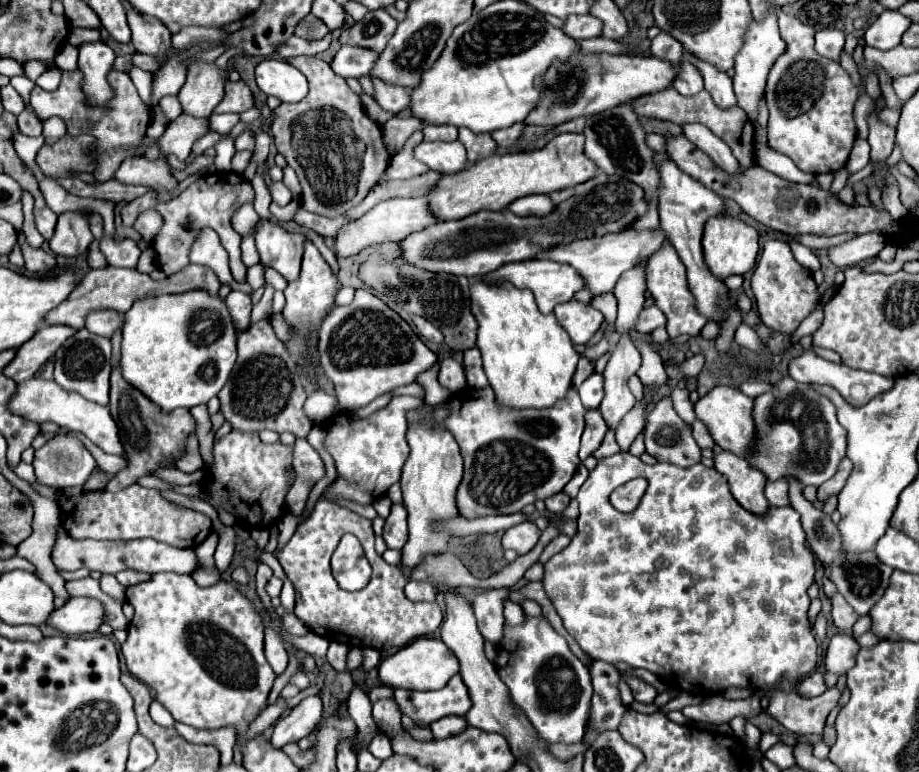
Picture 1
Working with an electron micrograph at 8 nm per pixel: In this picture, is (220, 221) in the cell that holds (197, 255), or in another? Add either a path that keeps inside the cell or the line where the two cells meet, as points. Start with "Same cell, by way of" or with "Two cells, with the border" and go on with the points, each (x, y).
Two cells, with the border (188, 262), (191, 247), (193, 247), (198, 234), (204, 228), (214, 229), (218, 233), (220, 242), (229, 256), (231, 275), (236, 282), (246, 283)

